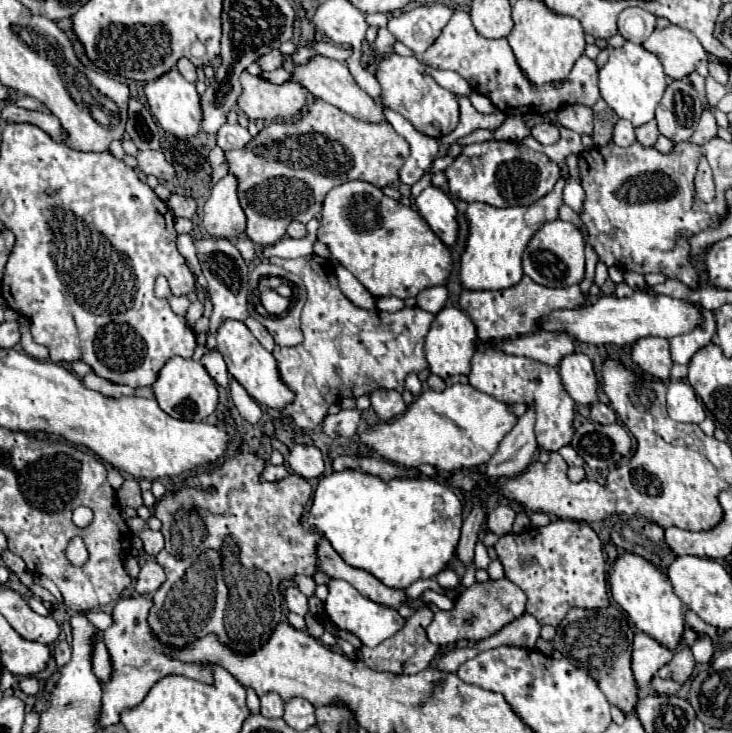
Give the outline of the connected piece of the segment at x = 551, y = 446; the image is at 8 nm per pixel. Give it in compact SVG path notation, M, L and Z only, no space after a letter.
M485 350L475 352L471 358L471 372L469 372L469 384L475 386L481 392L491 394L493 398L501 398L503 402L515 404L535 404L537 410L537 424L535 424L535 436L539 448L547 452L559 450L563 444L569 444L573 438L573 398L567 394L567 390L561 384L561 378L557 374L557 368L523 358L523 356L509 356L499 350Z

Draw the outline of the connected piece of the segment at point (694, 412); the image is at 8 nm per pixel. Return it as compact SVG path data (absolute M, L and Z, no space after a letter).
M685 380L669 382L667 392L667 410L669 416L677 422L689 422L689 424L701 424L705 420L705 408L695 396L693 388Z

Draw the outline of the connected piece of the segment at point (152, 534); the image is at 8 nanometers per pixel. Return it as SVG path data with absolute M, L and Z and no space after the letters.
M143 528L143 530L139 532L139 536L141 536L143 544L145 544L145 552L151 554L151 556L157 556L157 554L163 550L163 546L165 546L163 534L161 534L161 532L155 532L155 530L151 530L151 528Z

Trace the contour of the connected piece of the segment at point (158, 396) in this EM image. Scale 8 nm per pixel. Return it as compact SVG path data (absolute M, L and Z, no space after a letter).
M173 356L161 370L151 386L155 392L155 400L163 412L177 420L189 420L189 422L203 422L209 414L215 412L217 408L217 384L215 380L207 374L207 370L195 362L195 360L185 360L181 356Z

